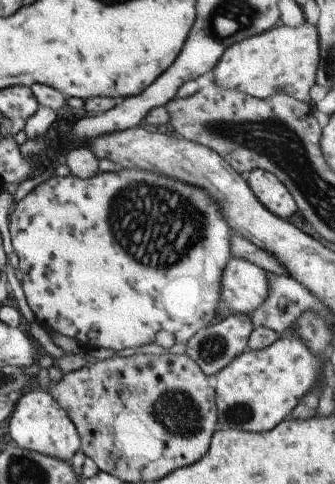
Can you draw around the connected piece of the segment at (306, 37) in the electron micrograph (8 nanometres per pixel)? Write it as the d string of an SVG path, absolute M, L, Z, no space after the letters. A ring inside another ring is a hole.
M305 21L296 28L290 28L278 23L267 31L227 46L216 66L211 68L212 82L220 88L237 90L257 99L278 93L311 104L308 90L315 84L318 53L318 37L314 25Z

